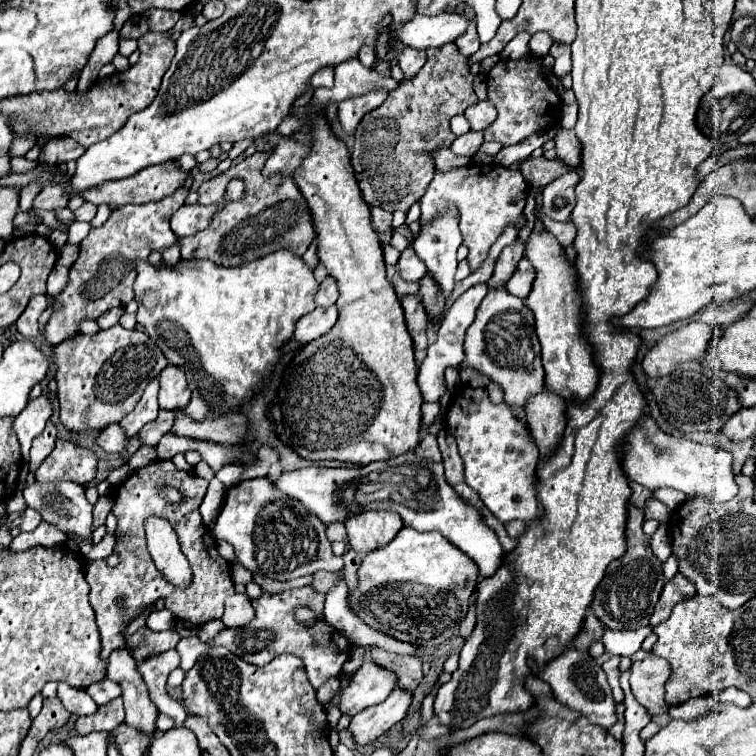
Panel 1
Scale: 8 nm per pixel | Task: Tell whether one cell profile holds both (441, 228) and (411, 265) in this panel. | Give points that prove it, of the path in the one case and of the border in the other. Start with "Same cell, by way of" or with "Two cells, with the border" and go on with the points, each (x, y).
Two cells, with the border (412, 246), (414, 248), (414, 251), (418, 254), (418, 257), (426, 264), (426, 267), (428, 268), (428, 274)

